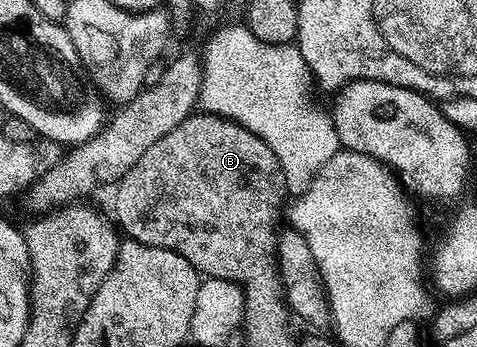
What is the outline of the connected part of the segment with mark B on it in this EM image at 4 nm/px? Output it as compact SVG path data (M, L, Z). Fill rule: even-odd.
M203 110L187 116L166 138L158 138L158 142L134 162L114 190L114 220L127 239L174 250L197 270L203 269L208 260L208 276L235 280L241 286L248 280L252 280L252 284L272 280L276 268L276 238L282 224L280 211L286 201L284 171L278 158L274 158L274 150L236 121Z

